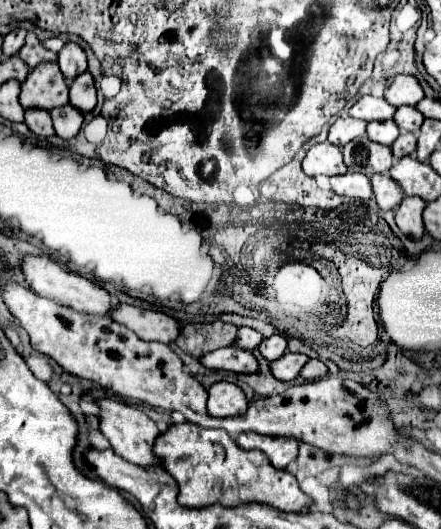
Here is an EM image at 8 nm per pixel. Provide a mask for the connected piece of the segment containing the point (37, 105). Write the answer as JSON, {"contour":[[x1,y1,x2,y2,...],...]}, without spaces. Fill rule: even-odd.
{"contour":[[58,63,40,65,32,69,28,79,22,83,20,105,24,109,46,109,52,111,68,103,68,83,58,73]]}

